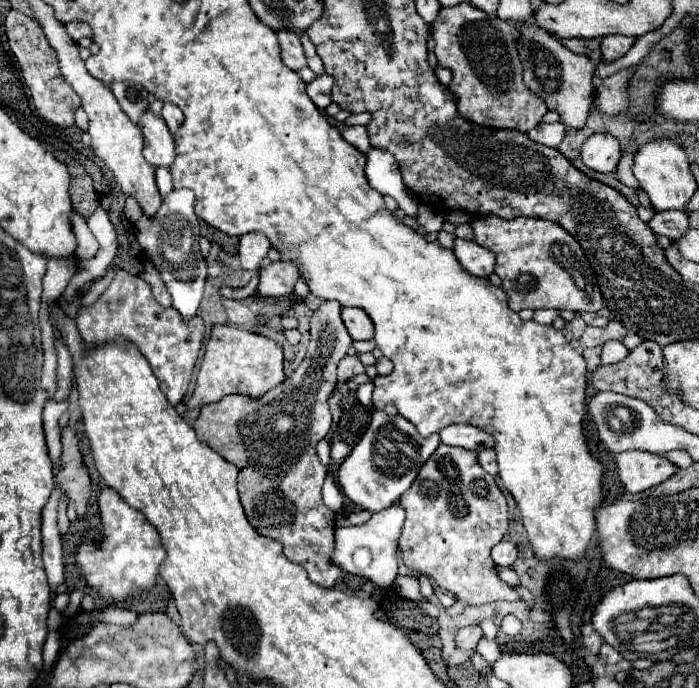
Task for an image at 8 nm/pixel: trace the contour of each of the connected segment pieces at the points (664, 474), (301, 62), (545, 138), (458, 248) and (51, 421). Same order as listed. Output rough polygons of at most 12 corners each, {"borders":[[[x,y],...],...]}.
{"borders":[[[647,451],[617,453],[615,469],[629,493],[651,489],[675,473]],[[277,33],[283,63],[291,71],[307,67],[295,33]],[[539,123],[527,133],[533,141],[557,147],[565,137],[563,123]],[[455,237],[453,253],[475,277],[493,273],[495,255]],[[49,399],[43,409],[43,427],[53,465],[59,465],[59,419],[67,403]]]}

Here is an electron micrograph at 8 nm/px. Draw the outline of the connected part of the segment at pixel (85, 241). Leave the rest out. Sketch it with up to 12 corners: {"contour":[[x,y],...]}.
{"contour":[[71,211],[71,227],[77,239],[75,255],[91,259],[97,241],[83,215]]}

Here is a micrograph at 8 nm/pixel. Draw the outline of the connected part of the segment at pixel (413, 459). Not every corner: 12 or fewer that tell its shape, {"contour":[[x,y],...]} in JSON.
{"contour":[[375,411],[337,471],[341,491],[381,511],[439,447]]}

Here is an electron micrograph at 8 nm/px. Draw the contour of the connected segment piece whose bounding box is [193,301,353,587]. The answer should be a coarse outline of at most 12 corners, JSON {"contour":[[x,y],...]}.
{"contour":[[341,305],[311,317],[307,355],[259,399],[193,423],[237,465],[249,523],[335,587],[335,513],[315,445],[351,343]]}

